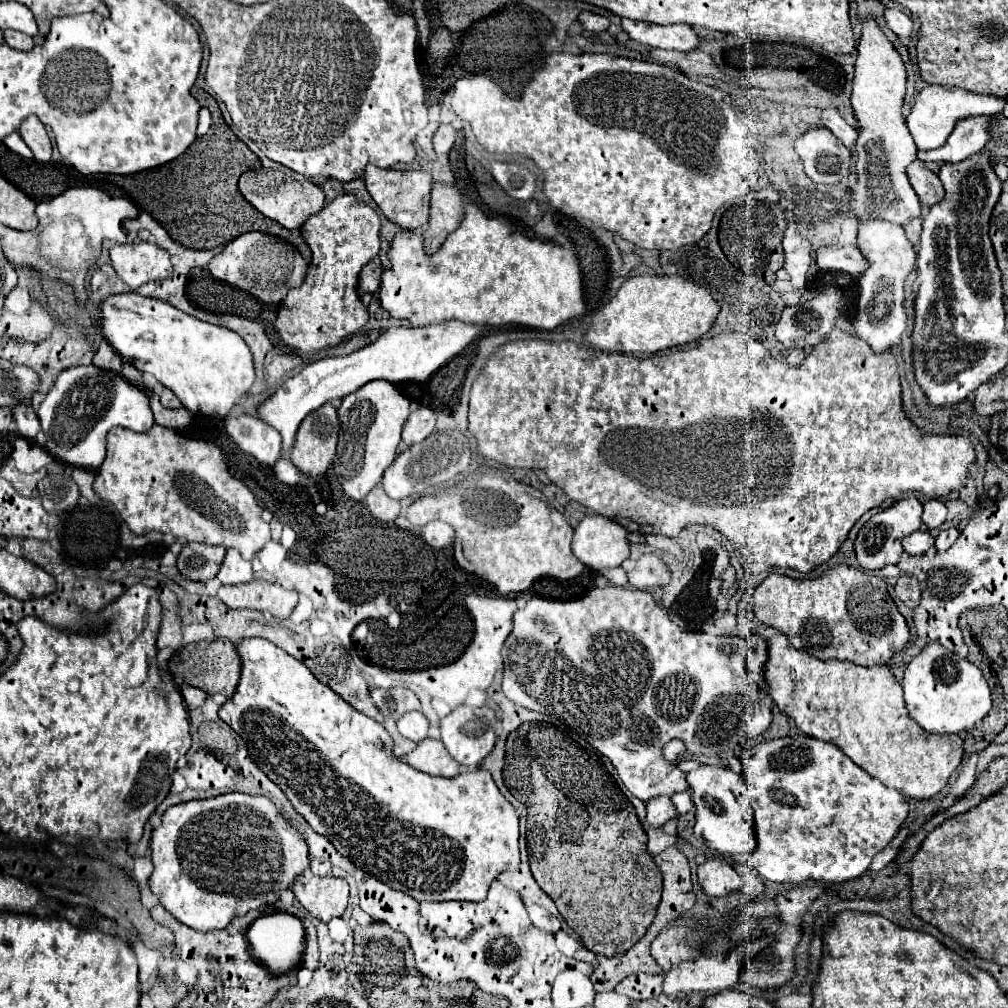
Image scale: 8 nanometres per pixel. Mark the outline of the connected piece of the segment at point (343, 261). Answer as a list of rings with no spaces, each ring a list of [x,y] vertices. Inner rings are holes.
[[[339,195],[301,227],[303,239],[313,251],[313,259],[301,287],[291,289],[279,303],[275,329],[285,345],[303,353],[345,343],[353,333],[369,323],[367,305],[357,291],[359,273],[381,251],[381,221],[377,213],[355,195]]]

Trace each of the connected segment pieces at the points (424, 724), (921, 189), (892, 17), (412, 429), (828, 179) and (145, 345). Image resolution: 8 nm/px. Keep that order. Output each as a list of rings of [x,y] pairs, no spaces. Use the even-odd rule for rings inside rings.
[[[411,711],[411,713],[405,713],[399,721],[397,721],[397,729],[403,737],[419,743],[423,739],[427,739],[427,731],[429,731],[429,721],[423,713],[419,711]]]
[[[915,159],[909,167],[907,167],[907,175],[911,181],[911,187],[915,189],[919,201],[927,207],[933,207],[935,203],[943,201],[943,185],[941,179],[927,169],[927,165],[919,159]]]
[[[887,9],[887,11],[883,13],[883,17],[885,17],[889,29],[891,29],[901,41],[907,41],[907,39],[909,39],[909,35],[911,35],[911,31],[913,31],[913,21],[911,21],[911,17],[909,17],[907,13],[903,13],[901,9]]]
[[[417,407],[411,411],[407,423],[403,425],[403,441],[407,445],[415,445],[429,437],[435,429],[437,413],[431,407]]]
[[[811,127],[795,141],[795,151],[805,165],[805,173],[815,183],[837,185],[849,175],[853,157],[829,129]]]
[[[123,293],[117,297],[109,297],[101,305],[103,313],[103,337],[125,357],[129,359],[135,369],[143,373],[151,373],[159,383],[163,383],[167,389],[171,389],[181,403],[191,413],[203,413],[213,417],[225,417],[237,401],[249,393],[251,385],[255,383],[255,365],[253,355],[247,343],[233,331],[211,325],[205,321],[199,321],[175,307],[171,307],[167,301],[161,299],[149,299],[139,293]]]

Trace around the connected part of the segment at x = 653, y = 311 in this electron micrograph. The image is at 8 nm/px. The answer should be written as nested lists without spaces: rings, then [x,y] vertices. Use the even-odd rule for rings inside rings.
[[[637,275],[627,279],[617,295],[593,315],[585,341],[611,353],[657,353],[667,347],[701,339],[713,327],[721,307],[711,293],[681,275]]]

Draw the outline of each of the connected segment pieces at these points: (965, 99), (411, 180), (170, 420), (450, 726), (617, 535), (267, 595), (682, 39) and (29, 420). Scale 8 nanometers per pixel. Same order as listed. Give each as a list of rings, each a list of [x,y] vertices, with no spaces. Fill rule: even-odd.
[[[927,85],[915,99],[915,107],[907,117],[907,127],[909,133],[917,145],[917,149],[937,149],[945,143],[945,139],[951,135],[953,127],[965,119],[965,117],[975,117],[975,115],[995,115],[1001,113],[1005,107],[1003,99],[971,93],[959,87],[949,87],[949,85]]]
[[[365,167],[363,175],[365,187],[371,199],[377,203],[381,213],[399,225],[401,229],[413,231],[427,223],[429,217],[429,201],[431,201],[431,187],[433,177],[427,171],[395,171],[395,169],[379,169],[379,167]]]
[[[155,393],[151,395],[151,409],[153,409],[153,415],[155,415],[155,423],[159,423],[159,425],[173,427],[173,429],[181,431],[191,423],[191,413],[185,407],[181,407],[181,409],[165,409],[159,403],[159,397]]]
[[[461,705],[441,719],[441,741],[461,765],[465,765],[467,769],[475,769],[495,747],[497,741],[495,725],[497,725],[497,717],[493,709]]]
[[[585,515],[573,535],[571,551],[587,567],[601,571],[603,567],[619,567],[629,557],[629,531],[619,523],[601,517]]]
[[[251,581],[245,585],[223,585],[217,597],[231,609],[259,609],[285,619],[297,605],[297,593],[269,581]]]
[[[621,21],[623,31],[637,43],[647,47],[659,47],[667,51],[695,51],[699,47],[699,35],[689,25],[655,25],[645,21]]]
[[[17,403],[11,409],[13,409],[13,417],[15,417],[15,423],[17,423],[19,435],[23,435],[27,439],[35,439],[41,425],[39,425],[39,417],[33,411],[33,405],[31,403]]]

